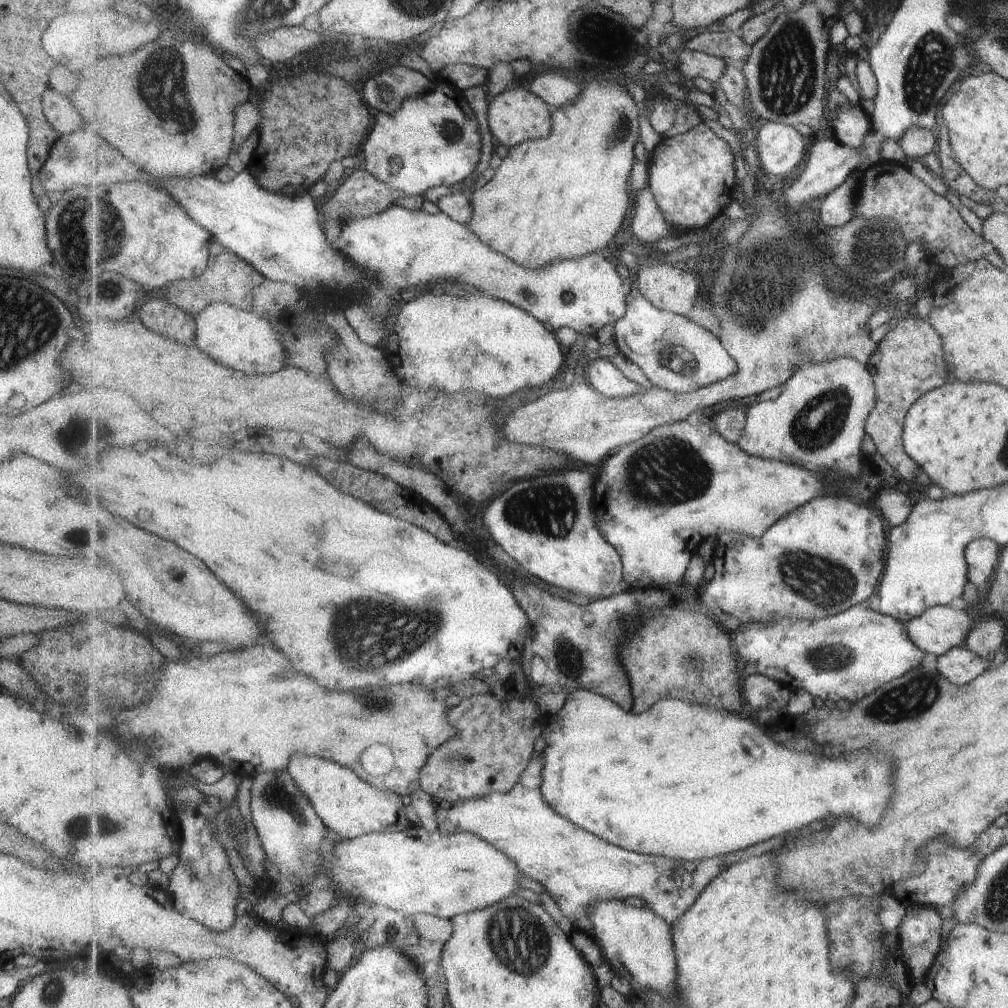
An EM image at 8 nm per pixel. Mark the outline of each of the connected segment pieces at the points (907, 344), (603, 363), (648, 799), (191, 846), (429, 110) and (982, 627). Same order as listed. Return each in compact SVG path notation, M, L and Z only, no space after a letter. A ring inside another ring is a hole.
M912 316L899 321L893 330L887 331L867 364L876 386L878 403L867 419L866 433L872 438L881 458L891 466L896 478L904 486L914 482L919 466L903 450L902 422L913 402L929 390L945 384L947 372L943 368L942 354L941 340L935 330L927 320Z
M595 354L593 356L585 372L588 373L589 382L598 388L599 392L614 399L632 397L644 390L640 384L629 380L613 361L609 362L606 358L600 358Z
M585 689L573 691L567 696L566 703L556 715L548 715L545 719L543 732L545 747L541 753L545 761L545 771L542 772L543 798L547 804L555 808L561 816L567 816L581 828L587 828L589 832L595 832L597 836L603 836L603 840L611 840L611 844L619 844L623 848L645 852L645 854L667 854L669 858L681 858L681 860L703 860L711 856L725 856L727 852L739 852L753 844L759 844L763 840L771 840L781 834L789 834L793 830L799 830L803 826L813 824L815 820L825 820L829 816L855 816L865 826L877 826L879 814L887 804L889 798L889 762L881 754L873 752L857 752L853 756L839 756L835 760L829 758L817 758L811 752L799 754L783 748L781 744L773 744L773 740L765 734L761 728L757 728L751 720L741 718L738 713L730 713L725 709L716 709L710 705L688 703L681 699L673 700L665 697L655 703L651 710L644 713L627 712L609 697L594 693Z
M194 805L186 807L179 816L180 826L177 836L180 844L179 862L169 877L170 885L163 896L170 899L171 904L187 918L199 921L212 931L227 932L236 923L238 917L236 906L242 897L239 892L239 882L229 864L227 852L217 841L217 836L215 838L211 836L211 828L204 817L195 810Z
M442 80L424 95L407 99L394 114L379 113L365 144L365 167L380 181L407 196L422 196L433 186L456 189L481 162L481 132L478 116L462 90Z
M995 614L988 615L984 623L973 625L964 640L967 650L970 650L980 659L993 657L993 653L1003 642L1003 630L999 617Z

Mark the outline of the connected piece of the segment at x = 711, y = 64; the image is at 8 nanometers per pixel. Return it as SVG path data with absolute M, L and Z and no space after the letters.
M683 49L672 67L687 80L702 78L715 86L722 79L726 66L727 62L716 56L698 50Z

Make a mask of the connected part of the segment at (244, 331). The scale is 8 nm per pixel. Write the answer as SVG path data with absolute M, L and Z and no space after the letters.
M213 303L198 314L196 324L197 346L221 364L247 374L267 374L285 366L287 358L283 348L277 350L281 346L279 334L267 322L267 318L257 311L238 309L227 303Z

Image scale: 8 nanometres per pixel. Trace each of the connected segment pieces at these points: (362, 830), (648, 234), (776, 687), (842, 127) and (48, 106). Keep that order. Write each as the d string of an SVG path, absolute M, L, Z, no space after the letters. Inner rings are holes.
M299 756L291 762L289 772L299 788L308 796L315 812L318 812L333 836L339 834L342 839L354 839L408 826L404 817L407 816L407 812L403 811L407 808L407 804L403 804L403 795L373 788L349 768L343 768L335 762L327 762L323 758Z
M649 187L638 192L631 228L639 240L648 243L648 247L662 238L685 234L669 226Z
M746 674L743 685L744 698L757 711L763 708L786 710L791 693L789 687L764 674Z
M847 104L830 117L831 125L834 128L836 139L843 145L854 149L861 149L864 146L867 135L872 131L874 124L871 118L858 105Z
M49 86L40 97L43 116L59 135L68 135L75 132L83 122L79 118L79 112L73 108L69 98Z

